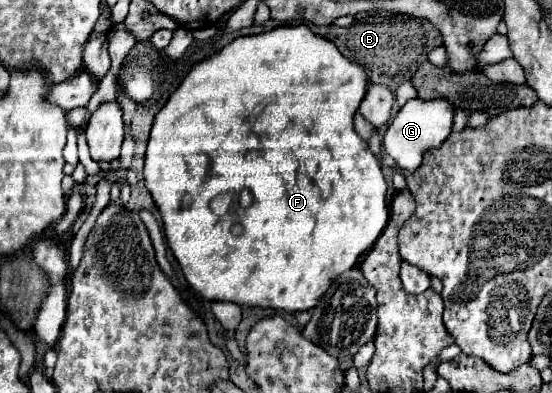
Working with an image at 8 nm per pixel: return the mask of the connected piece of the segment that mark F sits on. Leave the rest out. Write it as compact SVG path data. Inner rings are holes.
M284 25L268 33L236 37L230 45L194 65L192 71L180 83L180 87L170 95L166 105L158 111L150 131L144 179L148 191L154 197L154 203L160 209L168 247L178 259L190 289L198 293L204 301L232 301L238 305L272 307L290 313L308 311L328 291L332 281L340 273L356 267L358 257L372 247L372 243L376 241L376 237L380 235L380 231L388 221L388 205L386 205L386 179L382 175L381 163L370 151L370 147L366 147L366 141L354 131L352 125L354 113L366 91L366 83L368 79L366 73L360 69L360 65L348 61L332 41L312 33L308 25L296 25L296 27ZM282 141L284 143L290 141L292 147L290 149L288 145L282 147L284 145ZM222 193L232 193L232 203L228 213L218 217L210 211L210 201Z

